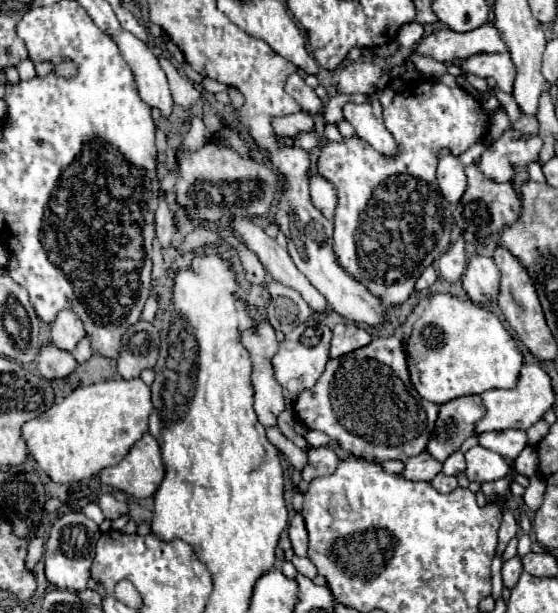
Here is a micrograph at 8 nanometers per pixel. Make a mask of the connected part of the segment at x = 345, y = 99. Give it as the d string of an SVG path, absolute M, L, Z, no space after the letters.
M336 95L336 97L332 97L332 99L326 101L322 115L324 115L326 123L340 123L344 119L342 107L346 103L350 103L350 101L352 103L364 103L366 99L370 99L370 95Z

